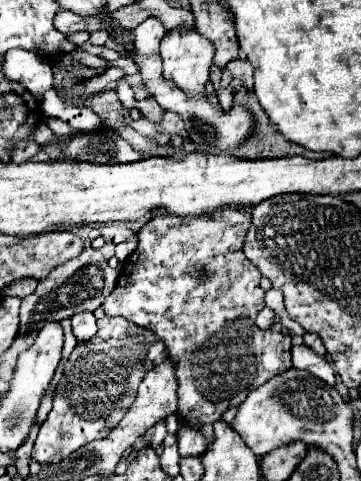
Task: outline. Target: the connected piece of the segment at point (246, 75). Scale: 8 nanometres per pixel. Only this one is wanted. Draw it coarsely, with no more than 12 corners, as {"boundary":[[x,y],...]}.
{"boundary":[[236,58],[226,64],[234,80],[252,86],[252,66],[248,60]]}

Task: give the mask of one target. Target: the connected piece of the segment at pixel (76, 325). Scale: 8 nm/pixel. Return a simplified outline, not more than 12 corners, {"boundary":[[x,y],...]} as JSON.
{"boundary":[[92,312],[70,316],[74,336],[88,340],[96,334]]}

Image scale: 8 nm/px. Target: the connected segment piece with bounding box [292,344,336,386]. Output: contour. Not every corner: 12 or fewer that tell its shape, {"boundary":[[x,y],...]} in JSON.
{"boundary":[[304,344],[292,346],[292,366],[334,386],[332,364]]}

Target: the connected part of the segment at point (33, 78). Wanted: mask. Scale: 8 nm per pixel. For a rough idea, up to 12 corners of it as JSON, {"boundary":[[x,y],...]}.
{"boundary":[[10,50],[8,80],[18,80],[32,96],[54,84],[52,66],[28,50]]}

